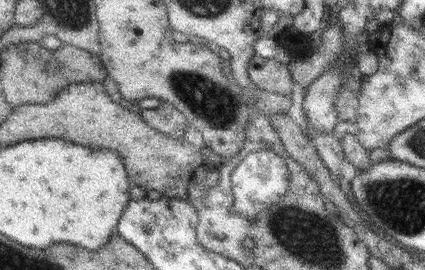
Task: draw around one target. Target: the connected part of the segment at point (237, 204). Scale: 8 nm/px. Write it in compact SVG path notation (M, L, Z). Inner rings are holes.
M269 150L252 151L233 168L230 184L233 201L230 210L237 215L246 217L249 221L254 221L254 217L259 213L281 202L289 190L286 163Z

